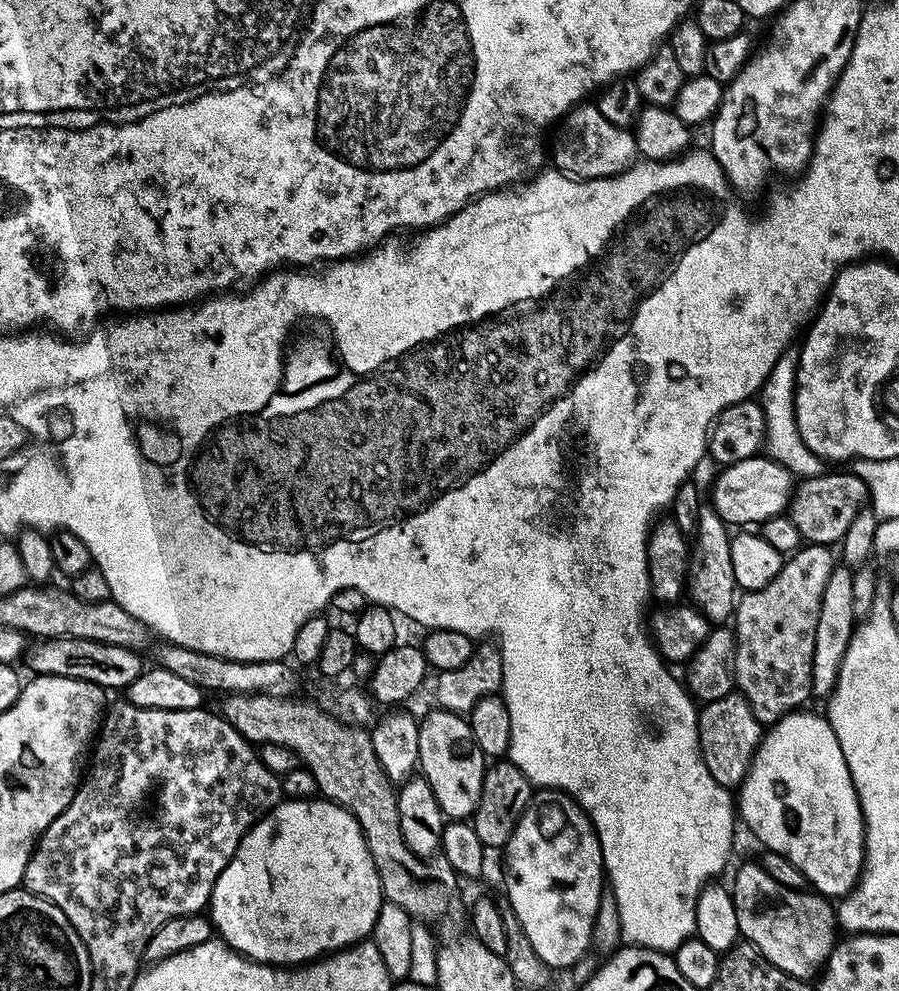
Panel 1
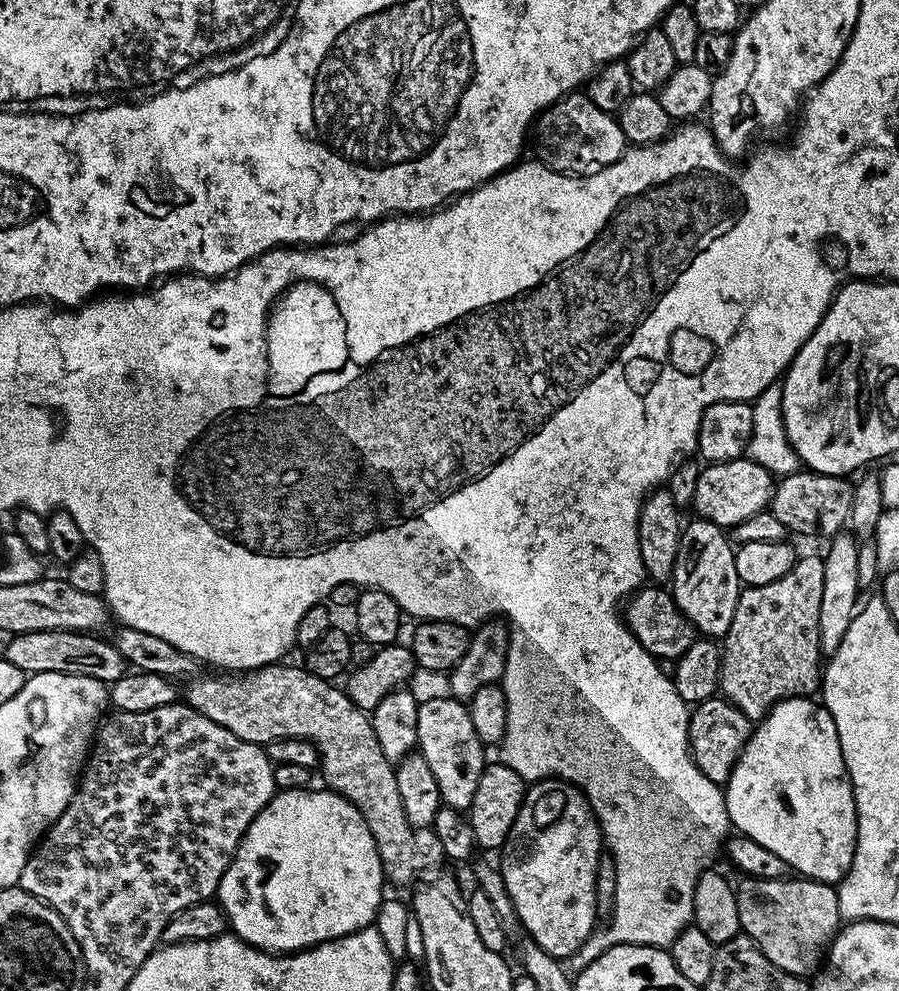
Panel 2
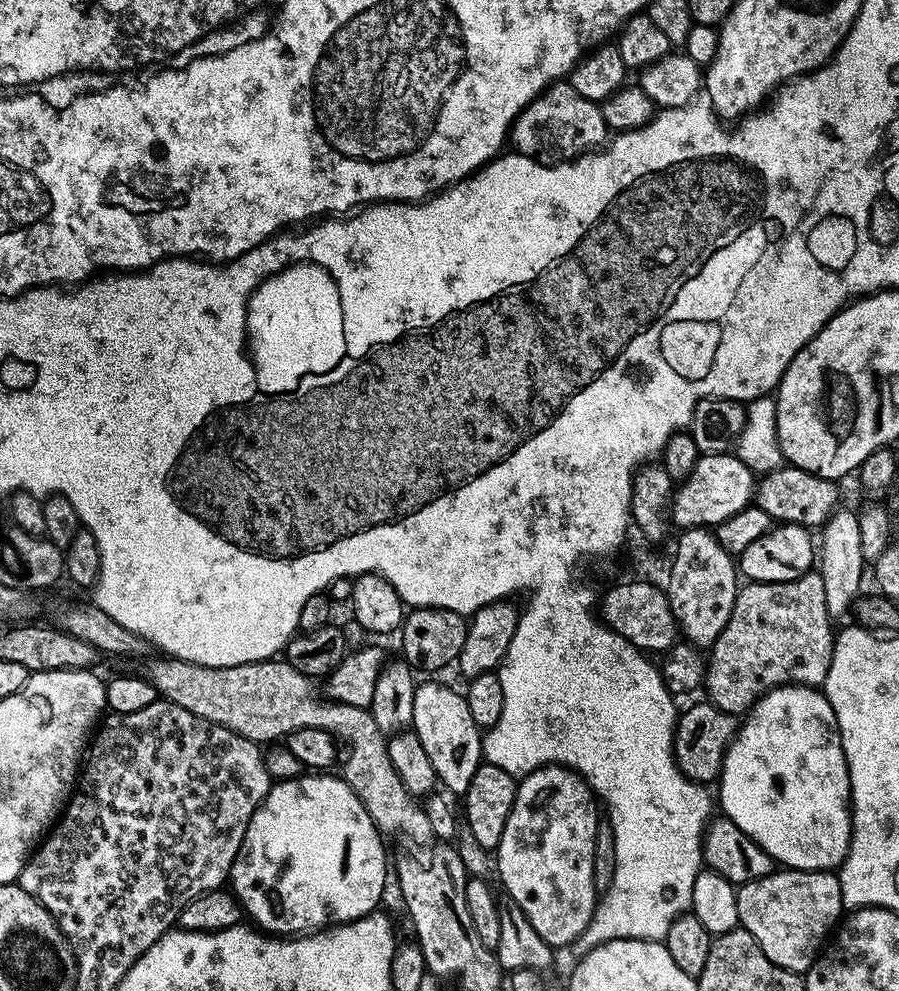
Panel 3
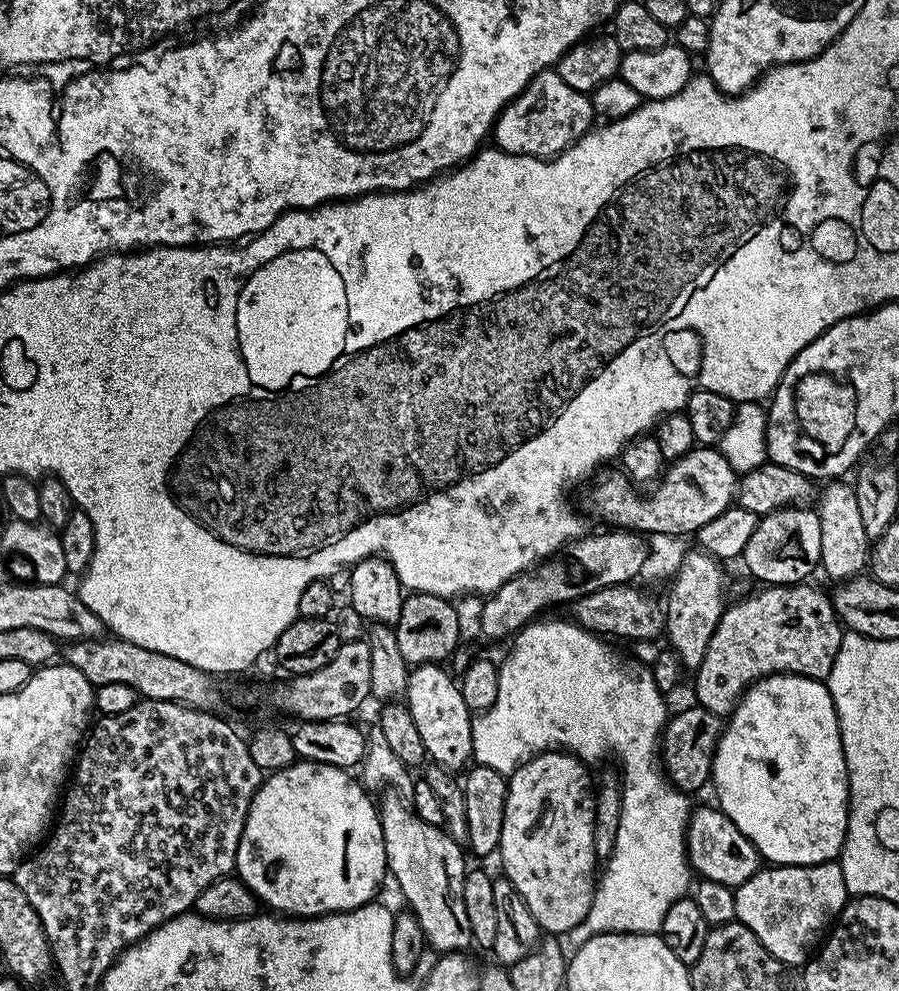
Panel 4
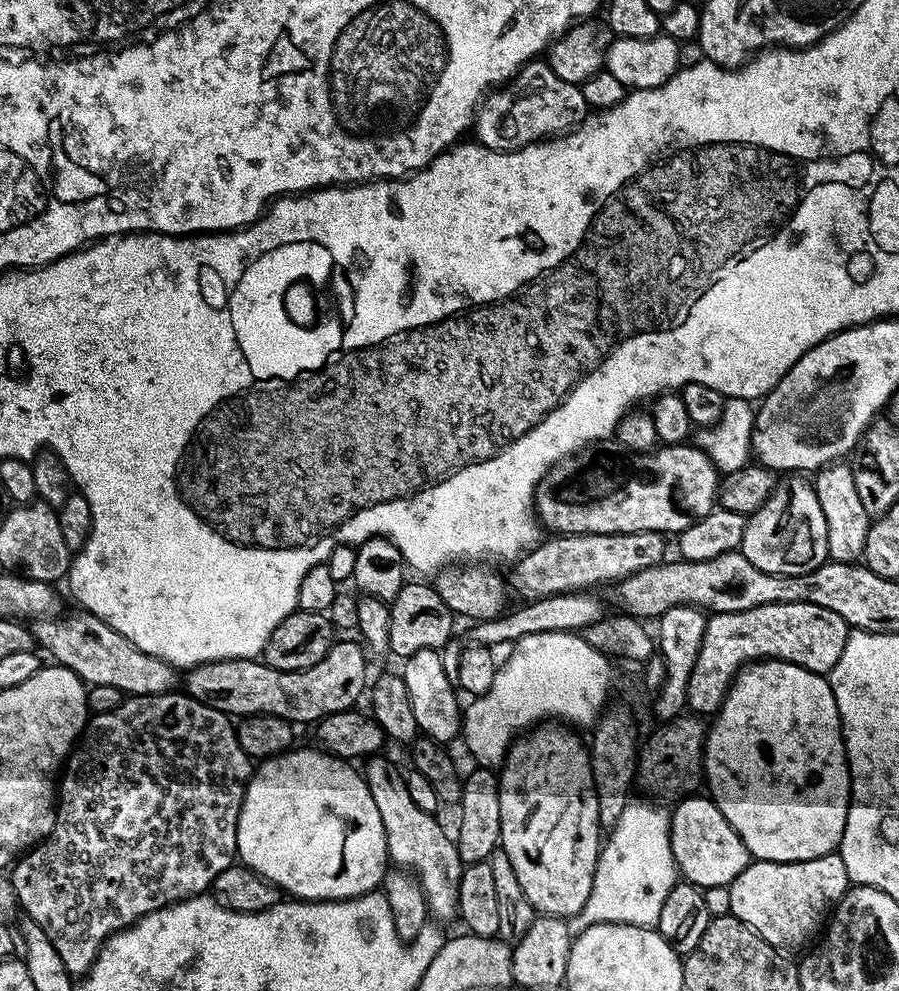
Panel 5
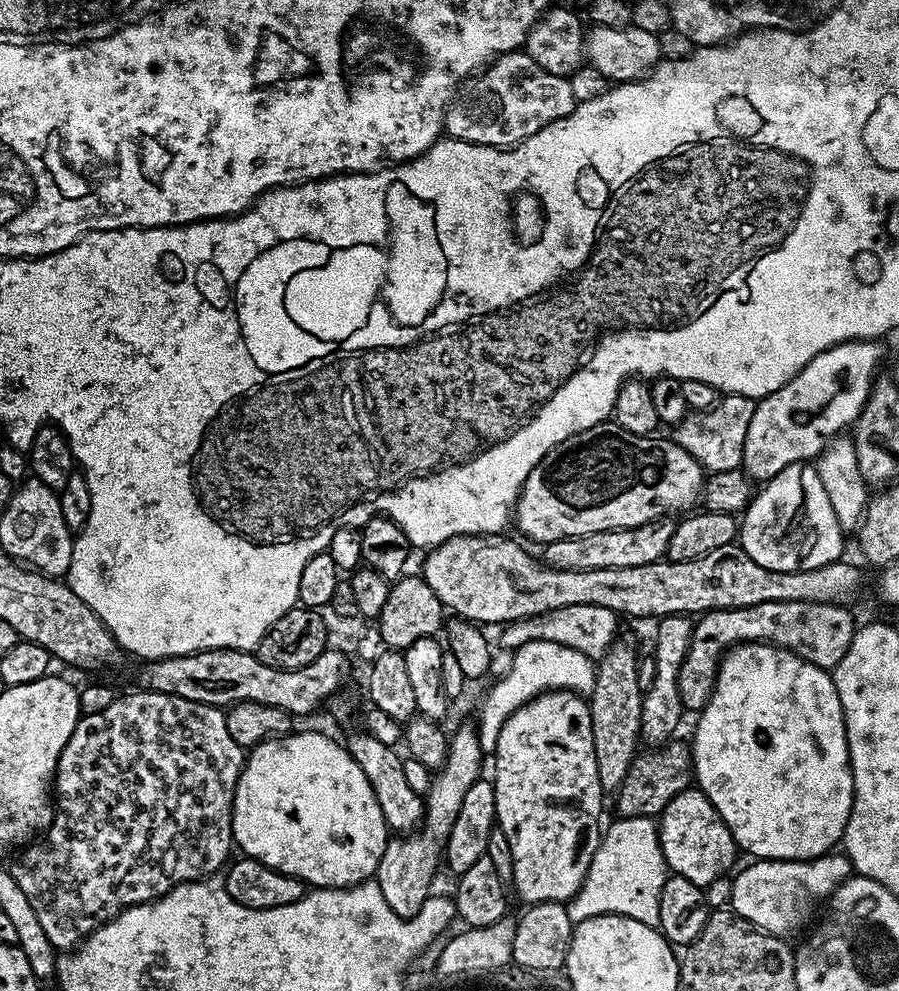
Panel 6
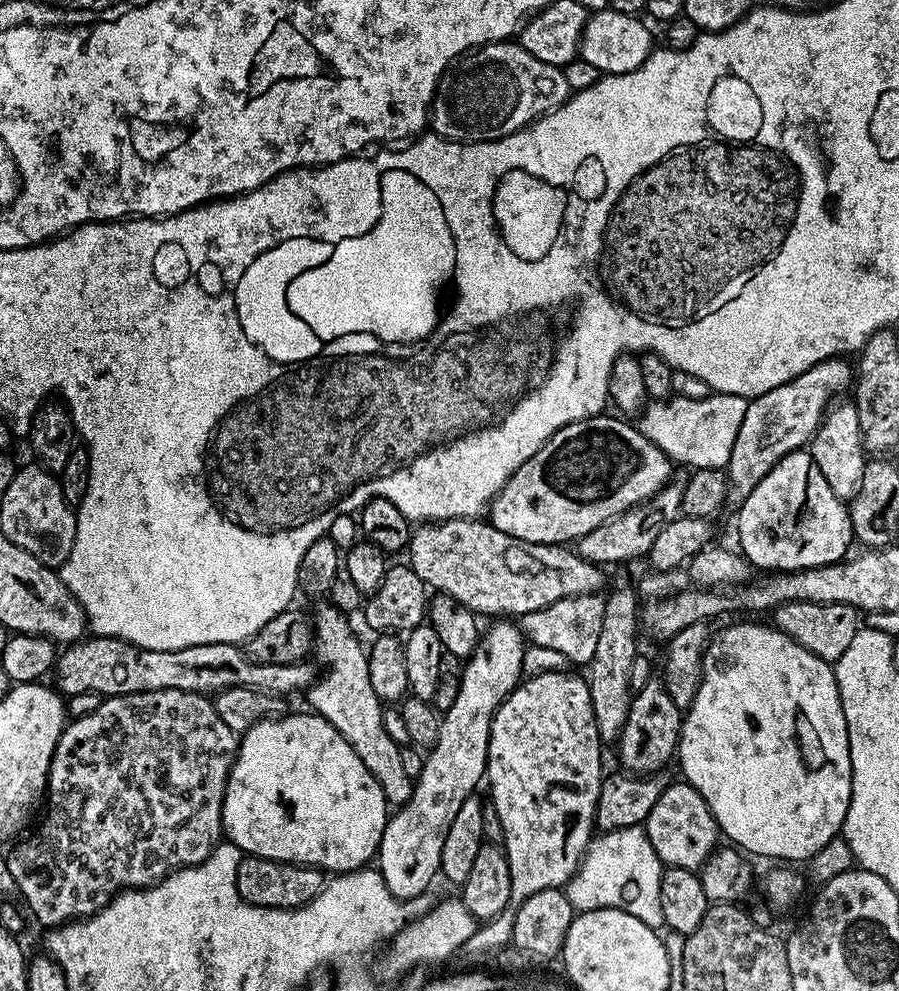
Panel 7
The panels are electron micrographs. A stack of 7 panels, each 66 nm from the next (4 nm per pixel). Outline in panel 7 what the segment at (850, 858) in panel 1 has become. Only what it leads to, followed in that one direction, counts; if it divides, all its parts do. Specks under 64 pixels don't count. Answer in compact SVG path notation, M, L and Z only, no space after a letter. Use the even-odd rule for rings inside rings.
M732 624L709 639L704 649L704 669L700 672L700 685L694 694L694 702L686 709L680 725L680 742L678 745L678 764L684 771L683 779L702 798L706 798L706 806L716 819L716 827L733 840L737 849L745 853L753 852L756 856L773 856L776 862L808 862L827 843L841 835L846 810L852 797L852 763L850 762L850 746L848 745L848 727L844 721L844 711L840 701L840 691L836 681L836 673L829 661L810 654L798 642L794 642L775 626L764 624Z

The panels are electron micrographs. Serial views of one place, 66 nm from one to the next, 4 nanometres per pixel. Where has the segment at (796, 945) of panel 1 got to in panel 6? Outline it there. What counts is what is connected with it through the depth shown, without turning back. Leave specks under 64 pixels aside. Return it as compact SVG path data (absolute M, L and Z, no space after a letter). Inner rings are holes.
M825 854L817 856L815 860L761 860L753 859L753 864L748 864L741 870L737 876L731 877L732 881L732 899L730 907L746 922L758 926L764 932L771 936L781 938L791 937L791 932L796 932L812 916L816 904L823 905L828 897L832 895L834 889L840 885L843 880L847 880L853 875L854 869L847 855Z

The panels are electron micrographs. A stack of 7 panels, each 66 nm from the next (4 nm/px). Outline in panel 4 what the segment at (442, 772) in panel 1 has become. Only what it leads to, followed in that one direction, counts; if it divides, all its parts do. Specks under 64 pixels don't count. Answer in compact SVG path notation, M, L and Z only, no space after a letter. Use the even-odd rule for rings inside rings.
M440 664L415 665L408 673L406 705L418 726L419 737L425 744L431 763L439 764L441 768L457 770L460 767L463 769L472 760L474 714L466 706L460 685L447 667Z

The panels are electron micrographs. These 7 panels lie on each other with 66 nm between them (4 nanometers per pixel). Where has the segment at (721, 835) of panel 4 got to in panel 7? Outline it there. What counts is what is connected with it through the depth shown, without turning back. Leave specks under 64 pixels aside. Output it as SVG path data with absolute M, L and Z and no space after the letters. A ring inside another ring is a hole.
M686 782L679 783L669 783L662 798L654 802L642 827L646 838L650 838L650 846L654 846L654 854L659 858L661 865L699 870L703 868L709 856L717 851L716 819L710 806L706 806L706 798L702 798L702 794L694 790L694 786Z

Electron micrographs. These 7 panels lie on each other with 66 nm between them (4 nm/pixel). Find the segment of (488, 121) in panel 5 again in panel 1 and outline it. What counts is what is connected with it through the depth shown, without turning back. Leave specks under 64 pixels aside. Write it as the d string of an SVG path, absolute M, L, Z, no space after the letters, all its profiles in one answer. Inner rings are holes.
M585 102L577 104L564 115L564 119L555 125L554 133L556 137L550 140L550 160L554 163L555 171L563 172L566 176L571 176L578 180L597 180L598 178L606 178L607 176L616 176L620 172L630 167L637 159L636 137L629 129L614 126L614 122L610 122L606 118L602 118L602 114L596 108L595 103Z

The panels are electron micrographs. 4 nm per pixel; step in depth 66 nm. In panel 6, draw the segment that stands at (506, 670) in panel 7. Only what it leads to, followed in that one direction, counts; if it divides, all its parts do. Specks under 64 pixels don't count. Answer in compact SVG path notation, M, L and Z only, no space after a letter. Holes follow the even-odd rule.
M464 724L456 733L453 731L448 741L448 755L444 757L442 767L433 775L428 792L422 796L424 818L418 831L388 841L374 879L390 910L394 910L394 914L398 914L402 920L409 920L418 914L433 891L432 879L436 876L436 866L440 864L442 849L454 826L454 818L458 818L462 798L466 798L466 790L470 790L470 786L481 779L480 756L480 734L473 725L471 728Z

